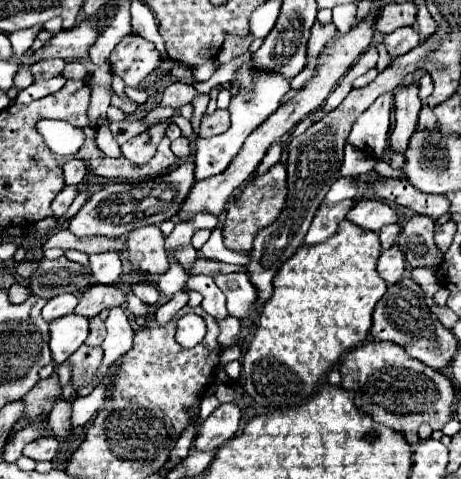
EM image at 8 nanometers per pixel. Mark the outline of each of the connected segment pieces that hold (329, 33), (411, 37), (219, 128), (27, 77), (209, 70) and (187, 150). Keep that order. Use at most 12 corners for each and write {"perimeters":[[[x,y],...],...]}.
{"perimeters":[[[315,22],[307,54],[317,58],[335,38],[333,24]],[[399,28],[383,38],[391,58],[419,44],[417,28]],[[229,110],[203,116],[199,136],[223,134],[231,126]],[[27,68],[15,74],[15,86],[27,88],[33,84],[33,74]],[[217,60],[193,68],[197,80],[207,80],[219,66]],[[185,136],[171,142],[179,160],[191,158],[191,144]]]}

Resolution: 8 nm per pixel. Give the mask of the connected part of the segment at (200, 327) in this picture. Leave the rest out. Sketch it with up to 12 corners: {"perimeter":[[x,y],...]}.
{"perimeter":[[196,314],[177,320],[175,340],[183,348],[193,348],[206,335],[206,324]]}

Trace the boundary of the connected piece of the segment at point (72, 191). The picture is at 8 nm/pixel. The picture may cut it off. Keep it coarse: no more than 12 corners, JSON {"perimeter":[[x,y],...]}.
{"perimeter":[[67,186],[51,204],[55,216],[63,216],[73,204],[77,186]]}

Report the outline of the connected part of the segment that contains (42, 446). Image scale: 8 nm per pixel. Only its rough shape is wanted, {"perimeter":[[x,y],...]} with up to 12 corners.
{"perimeter":[[41,436],[25,446],[23,456],[39,462],[53,460],[59,442]]}

